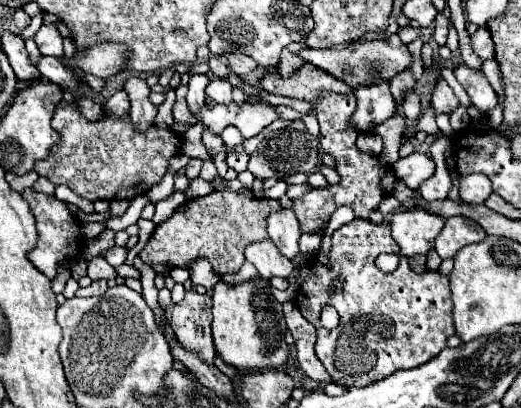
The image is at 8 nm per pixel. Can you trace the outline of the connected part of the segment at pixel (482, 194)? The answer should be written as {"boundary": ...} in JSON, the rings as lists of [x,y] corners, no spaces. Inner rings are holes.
{"boundary":[[[466,175],[460,177],[460,199],[466,203],[484,203],[492,193],[492,183],[490,179],[486,179],[486,175]]]}

